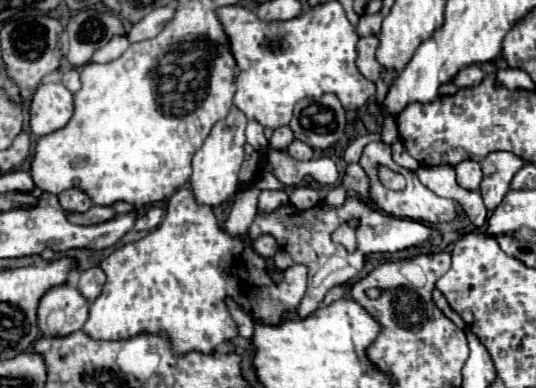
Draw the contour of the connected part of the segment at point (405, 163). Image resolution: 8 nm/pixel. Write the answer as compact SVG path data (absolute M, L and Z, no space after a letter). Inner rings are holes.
M397 140L391 148L393 148L393 160L395 160L399 166L409 168L409 170L417 170L417 168L419 168L417 160L413 160L413 156L409 156L409 154L405 152L405 146L401 144L401 140Z

